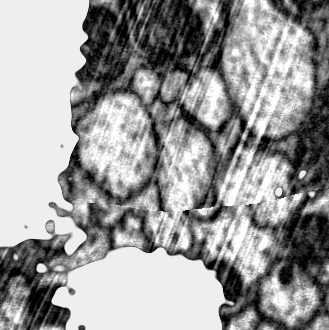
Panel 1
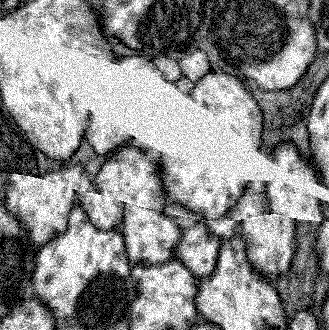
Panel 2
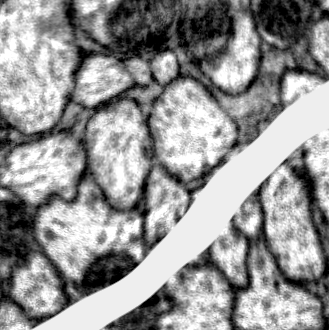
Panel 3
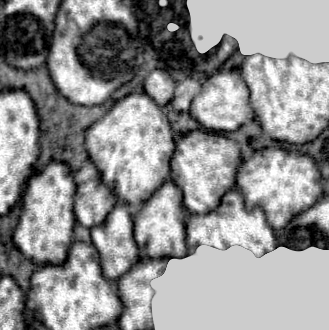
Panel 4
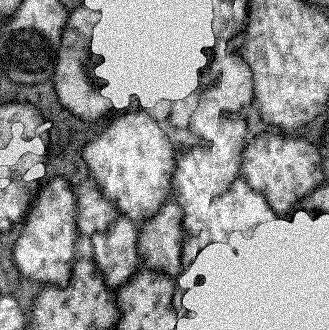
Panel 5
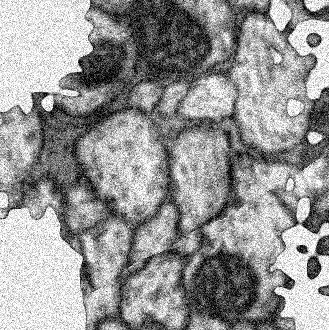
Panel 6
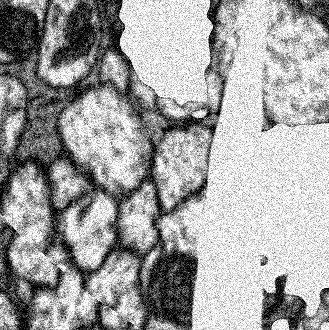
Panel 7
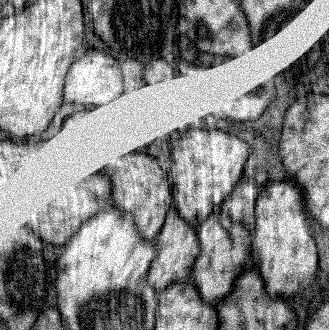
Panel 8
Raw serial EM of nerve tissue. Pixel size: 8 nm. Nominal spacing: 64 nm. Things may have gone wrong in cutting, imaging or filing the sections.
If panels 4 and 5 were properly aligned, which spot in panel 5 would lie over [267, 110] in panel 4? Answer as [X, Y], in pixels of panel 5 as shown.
[265, 92]

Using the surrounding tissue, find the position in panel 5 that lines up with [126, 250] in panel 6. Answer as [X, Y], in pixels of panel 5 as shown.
[139, 248]

